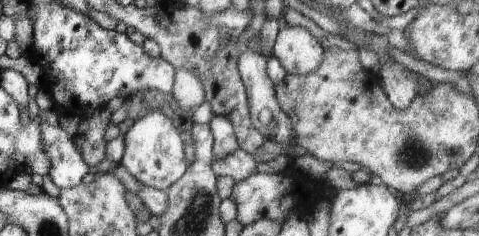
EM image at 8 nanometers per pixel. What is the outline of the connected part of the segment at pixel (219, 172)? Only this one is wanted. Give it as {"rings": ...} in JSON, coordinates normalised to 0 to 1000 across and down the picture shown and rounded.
{"rings":[[[507,631],[472,657],[472,665],[445,665],[443,716],[453,746],[484,750],[491,771],[518,758],[537,733],[537,686],[524,648],[514,648]]]}

